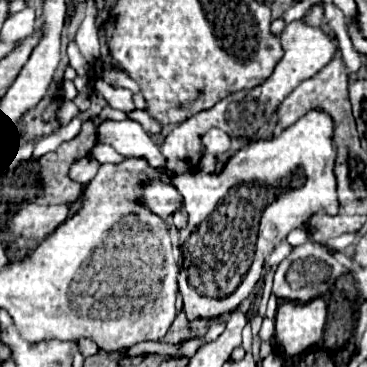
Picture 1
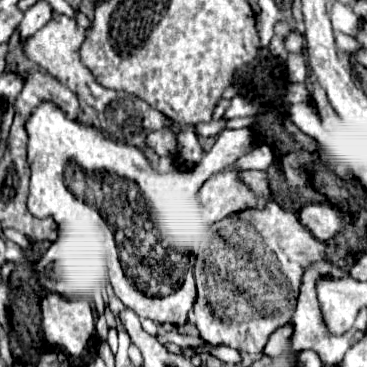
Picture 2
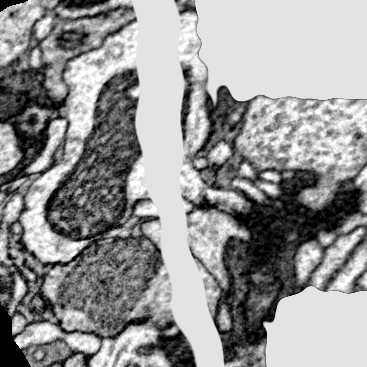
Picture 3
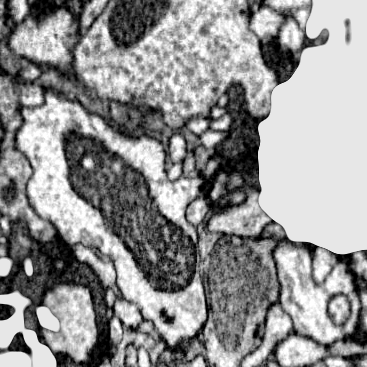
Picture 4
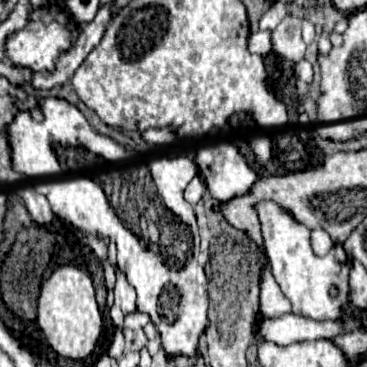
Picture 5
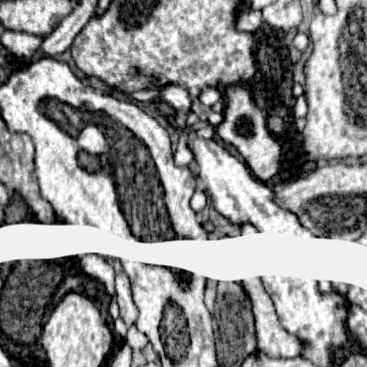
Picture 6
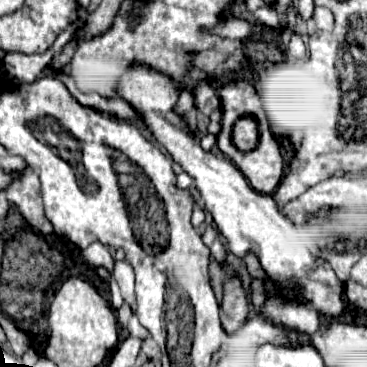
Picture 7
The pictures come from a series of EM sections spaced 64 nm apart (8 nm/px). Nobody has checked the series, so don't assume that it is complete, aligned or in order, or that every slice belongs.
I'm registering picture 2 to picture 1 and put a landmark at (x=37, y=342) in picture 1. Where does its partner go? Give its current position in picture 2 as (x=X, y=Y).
(x=329, y=342)

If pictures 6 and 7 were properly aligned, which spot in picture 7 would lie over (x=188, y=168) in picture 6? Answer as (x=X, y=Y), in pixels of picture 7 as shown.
(x=188, y=186)

